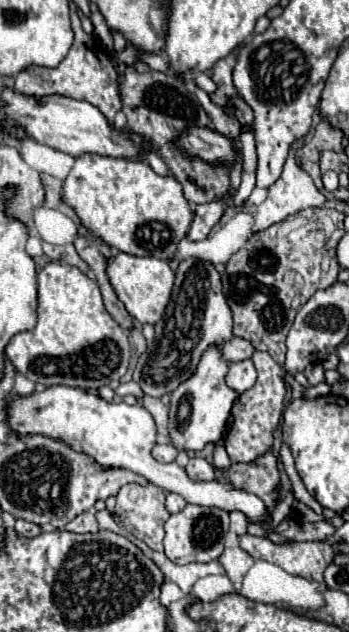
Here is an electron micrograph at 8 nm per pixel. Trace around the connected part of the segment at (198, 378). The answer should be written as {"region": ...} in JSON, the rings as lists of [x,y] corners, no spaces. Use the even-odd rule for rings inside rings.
{"region":[[[212,346],[202,354],[196,372],[172,392],[168,434],[170,434],[170,444],[174,444],[174,448],[178,448],[180,452],[188,450],[200,452],[204,450],[206,444],[218,442],[224,436],[230,410],[234,406],[234,400],[238,400],[238,394],[230,390],[224,382],[226,370],[228,366],[222,360],[220,350]]]}

